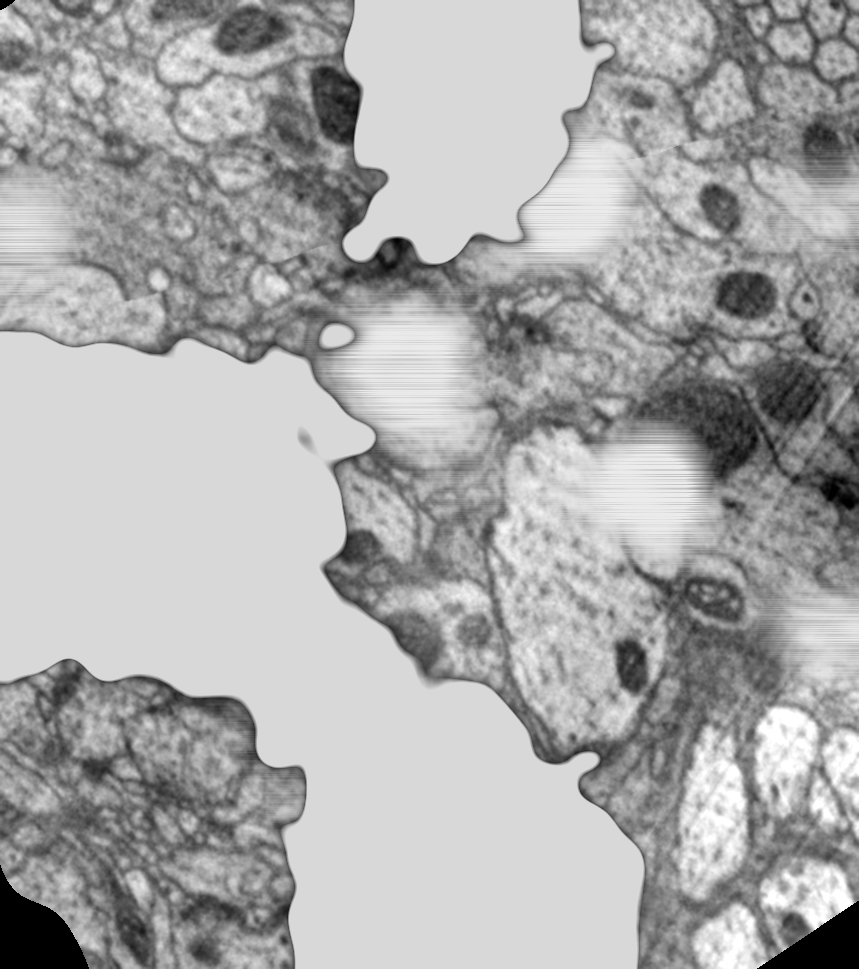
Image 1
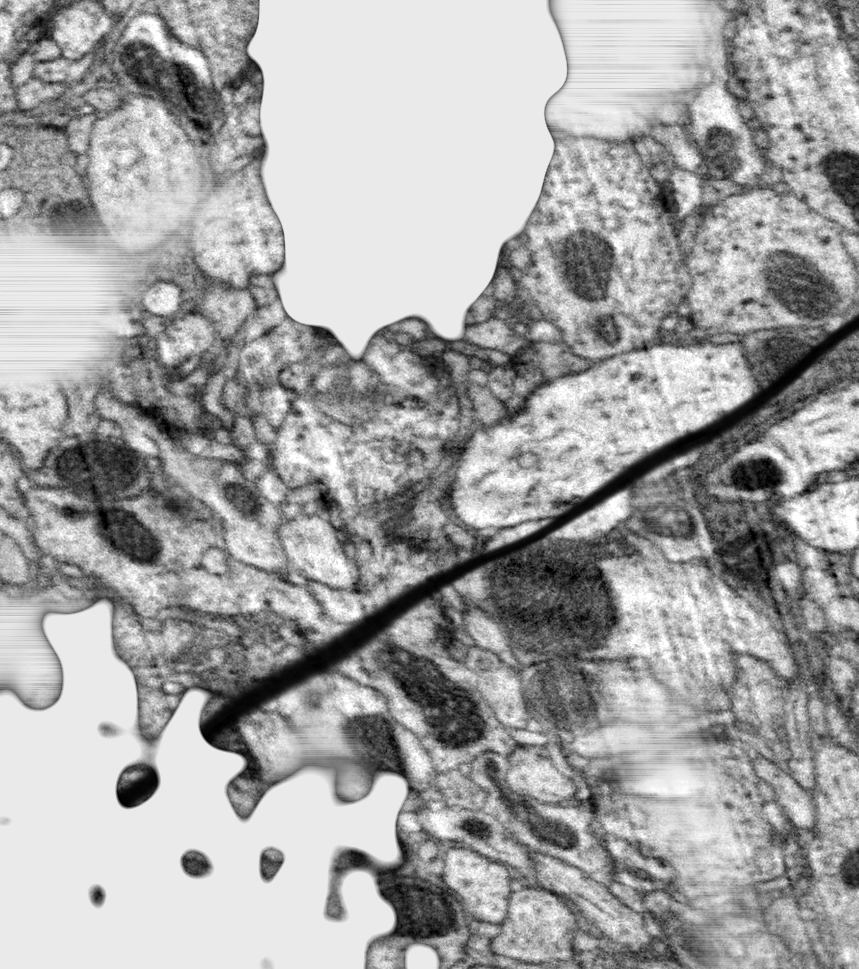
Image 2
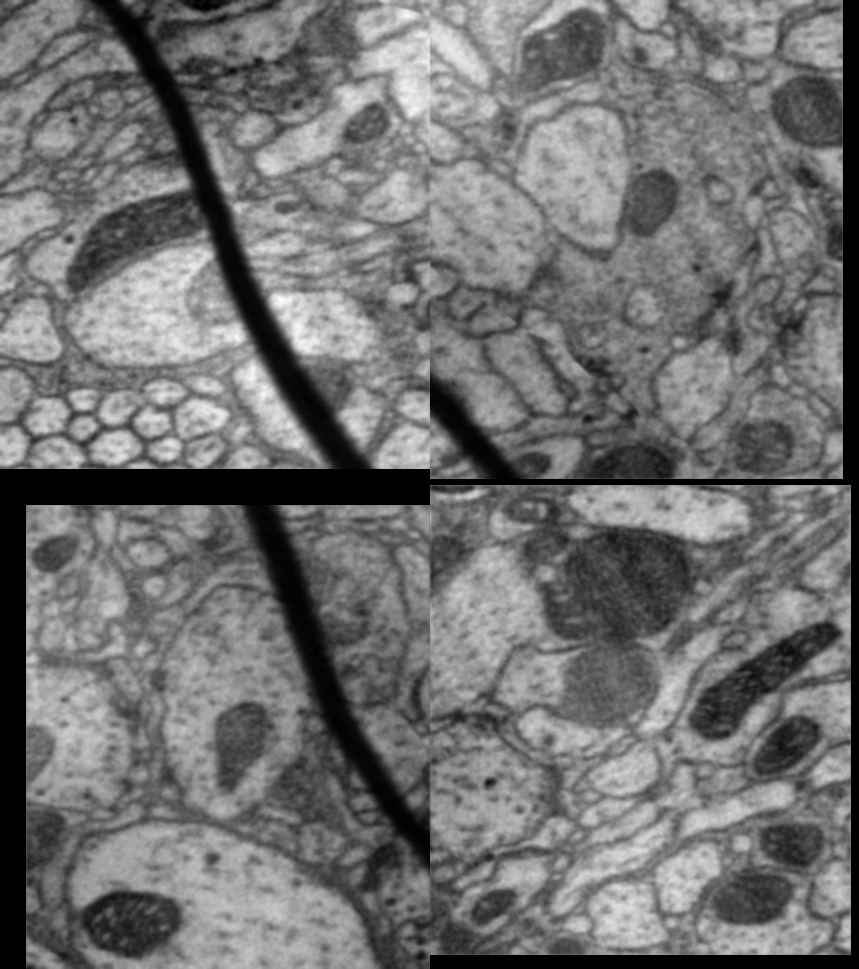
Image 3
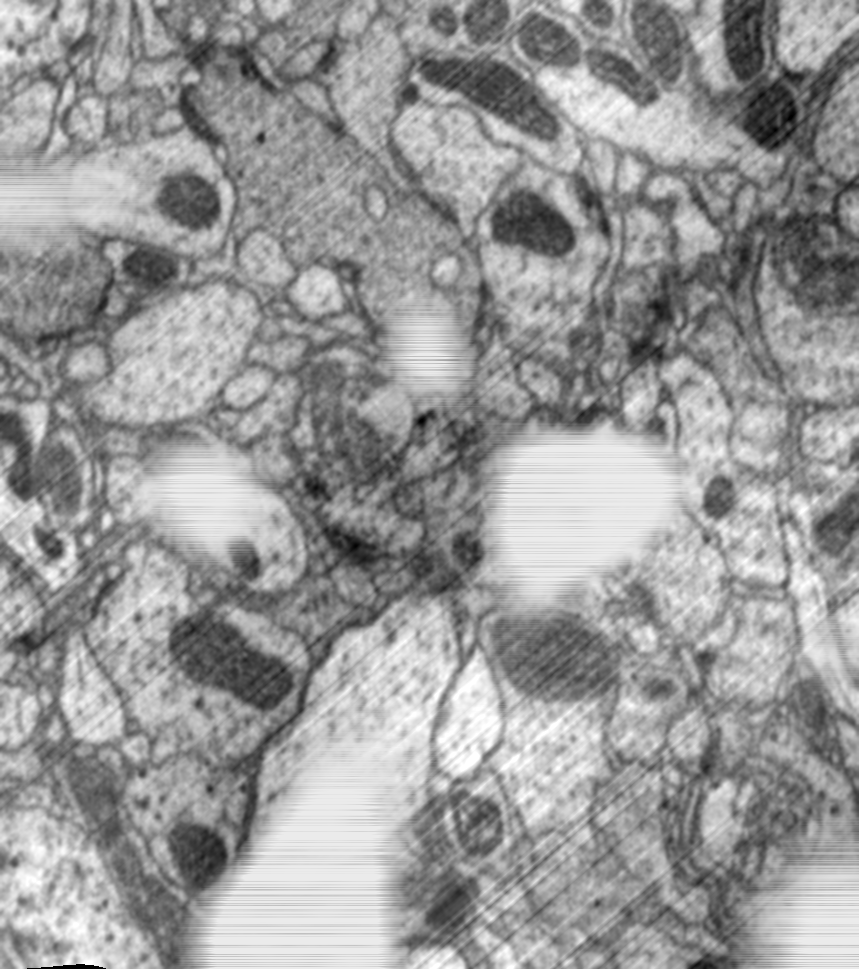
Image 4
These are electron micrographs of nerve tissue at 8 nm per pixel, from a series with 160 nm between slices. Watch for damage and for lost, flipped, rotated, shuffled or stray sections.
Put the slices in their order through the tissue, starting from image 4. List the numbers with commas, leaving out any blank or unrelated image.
4, 1, 2, 3

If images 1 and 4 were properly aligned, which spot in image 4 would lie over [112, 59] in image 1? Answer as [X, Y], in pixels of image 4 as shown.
[380, 25]

